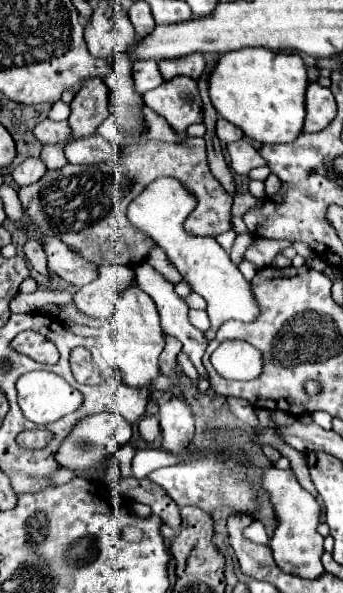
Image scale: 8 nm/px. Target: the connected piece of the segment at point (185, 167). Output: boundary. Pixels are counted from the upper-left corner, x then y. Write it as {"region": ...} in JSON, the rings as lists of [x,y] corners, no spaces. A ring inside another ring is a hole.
{"region":[[[185,138],[183,144],[167,144],[157,140],[135,142],[121,148],[119,162],[113,166],[65,164],[59,170],[49,170],[35,184],[19,188],[17,194],[25,210],[25,220],[35,224],[39,232],[35,236],[25,236],[33,240],[37,240],[37,236],[55,236],[95,266],[117,264],[135,268],[147,260],[149,252],[155,248],[155,242],[127,220],[127,206],[143,192],[147,184],[163,176],[179,180],[197,198],[195,210],[183,224],[187,234],[215,238],[221,232],[231,230],[233,196],[225,192],[207,166],[205,140]]]}

